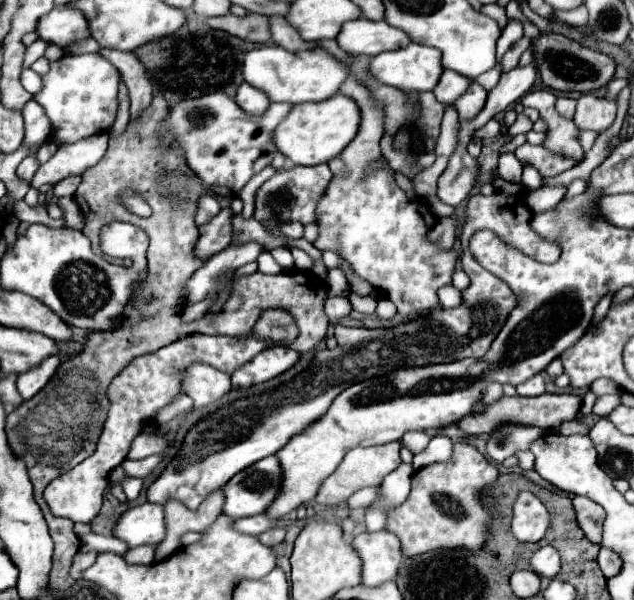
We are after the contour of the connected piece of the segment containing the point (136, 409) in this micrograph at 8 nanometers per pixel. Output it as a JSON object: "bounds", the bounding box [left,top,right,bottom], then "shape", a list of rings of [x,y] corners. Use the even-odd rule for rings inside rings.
{"bounds":[44,309,298,523],"shape":[[[280,309],[263,311],[254,327],[254,333],[250,337],[226,337],[226,335],[190,335],[184,339],[178,339],[166,347],[160,347],[154,353],[140,355],[132,359],[110,383],[108,387],[108,417],[104,421],[102,435],[98,439],[98,447],[92,453],[90,459],[84,459],[80,465],[76,465],[72,471],[64,473],[62,477],[54,479],[46,491],[44,499],[50,507],[50,511],[56,517],[66,517],[70,521],[90,523],[104,501],[104,489],[108,487],[108,475],[114,467],[118,467],[130,449],[130,443],[140,433],[144,421],[148,421],[158,409],[162,409],[166,403],[170,403],[176,395],[180,395],[180,379],[182,371],[200,361],[214,365],[216,369],[232,375],[234,369],[238,369],[242,363],[250,361],[254,355],[258,355],[262,349],[268,347],[270,341],[292,341],[296,337],[298,329],[294,325],[294,319],[290,313]]]}

